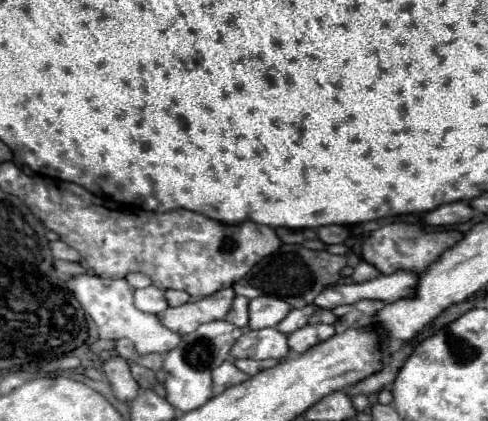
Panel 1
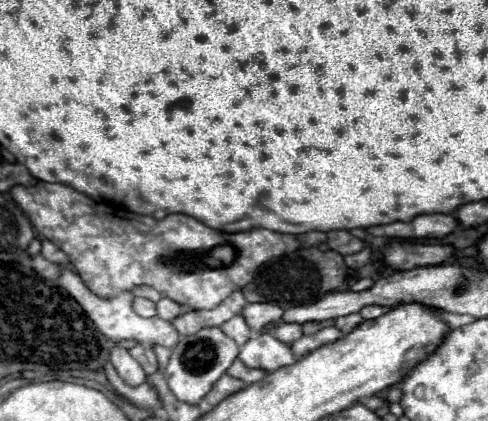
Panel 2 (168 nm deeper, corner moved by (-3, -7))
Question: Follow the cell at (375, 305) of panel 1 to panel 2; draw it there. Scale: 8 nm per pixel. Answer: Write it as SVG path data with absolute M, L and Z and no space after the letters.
M364 306L364 308L360 310L360 316L362 316L364 320L372 320L372 318L378 318L378 316L386 314L388 310L390 310L388 306Z

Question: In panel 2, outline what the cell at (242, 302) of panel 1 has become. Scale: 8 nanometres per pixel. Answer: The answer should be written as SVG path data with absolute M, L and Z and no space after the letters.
M234 316L232 320L224 322L224 324L220 326L220 330L222 330L226 336L230 336L232 340L236 340L238 346L246 344L246 342L250 340L250 336L252 336L252 332L250 332L250 328L246 326L246 322L244 322L242 316Z

